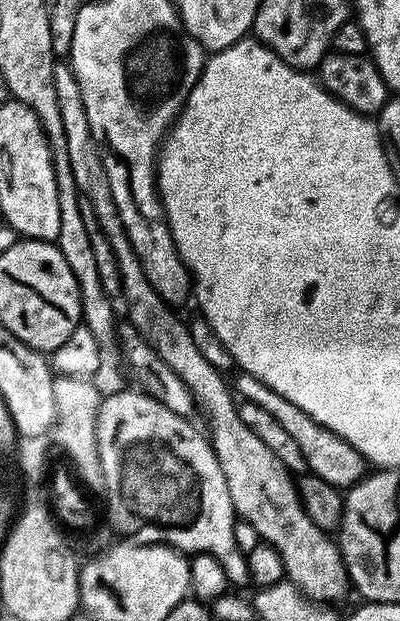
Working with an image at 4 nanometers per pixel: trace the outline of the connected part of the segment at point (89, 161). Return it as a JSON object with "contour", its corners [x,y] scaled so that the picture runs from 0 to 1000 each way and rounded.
{"contour":[[[168,101],[138,105],[135,147],[145,156],[145,177],[155,184],[155,205],[165,209],[165,243],[175,253],[175,275],[185,279],[185,293],[200,308],[205,320],[225,325],[235,337],[235,351],[265,383],[275,390],[275,403],[285,403],[285,415],[295,422],[295,441],[305,448],[305,485],[320,494],[318,520],[333,522],[345,538],[390,565],[395,576],[465,615],[498,668],[520,675],[518,694],[525,697],[530,723],[545,738],[545,750],[555,750],[555,763],[565,770],[565,783],[575,789],[575,808],[585,815],[598,836],[625,841],[635,853],[645,853],[658,874],[685,879],[710,907],[710,926],[728,940],[745,944],[755,957],[803,973],[838,974],[840,966],[875,953],[870,919],[850,890],[848,874],[823,858],[805,855],[785,841],[775,841],[775,828],[750,807],[750,789],[733,762],[720,752],[605,680],[593,639],[555,601],[515,583],[503,565],[485,557],[478,531],[468,520],[438,509],[433,498],[375,461],[365,441],[355,436],[355,422],[345,422],[345,409],[335,409],[335,396],[325,396],[325,383],[315,377],[315,364],[305,364],[305,351],[295,345],[295,332],[285,332],[285,312],[275,312],[275,287],[265,287],[265,267],[255,267],[250,237],[235,229],[235,216],[225,209],[225,195],[215,192],[215,171],[205,164],[205,145],[195,145],[195,126]]]}

